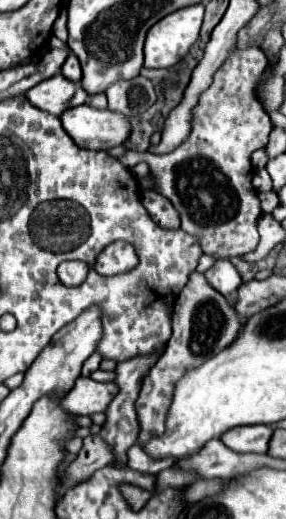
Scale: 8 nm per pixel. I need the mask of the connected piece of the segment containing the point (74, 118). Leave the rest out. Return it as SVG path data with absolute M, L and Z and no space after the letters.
M88 104L64 110L60 114L66 134L86 150L106 150L128 140L128 118L112 110L96 110Z

